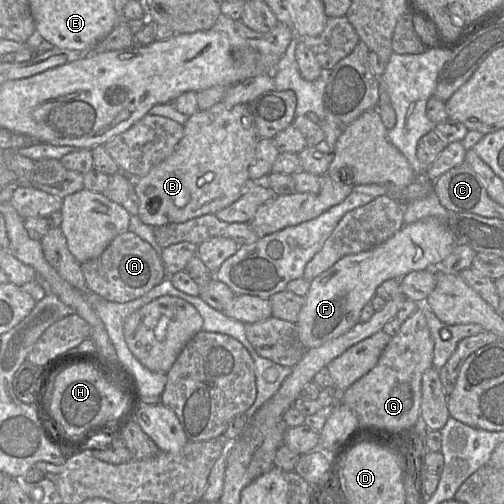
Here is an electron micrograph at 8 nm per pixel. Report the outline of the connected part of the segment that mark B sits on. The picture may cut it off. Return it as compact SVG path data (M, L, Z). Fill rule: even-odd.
M219 102L189 116L183 128L183 137L172 155L153 167L147 175L134 180L134 190L139 199L138 217L143 224L152 228L215 215L236 202L250 184L249 166L255 156L259 138L248 105L239 104L227 108Z

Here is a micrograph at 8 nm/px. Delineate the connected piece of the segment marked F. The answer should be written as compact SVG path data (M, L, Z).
M426 217L404 224L390 239L371 250L342 257L310 282L295 323L300 342L308 350L348 332L359 322L363 307L376 295L379 285L390 279L400 280L413 271L438 268L456 245L446 222Z

